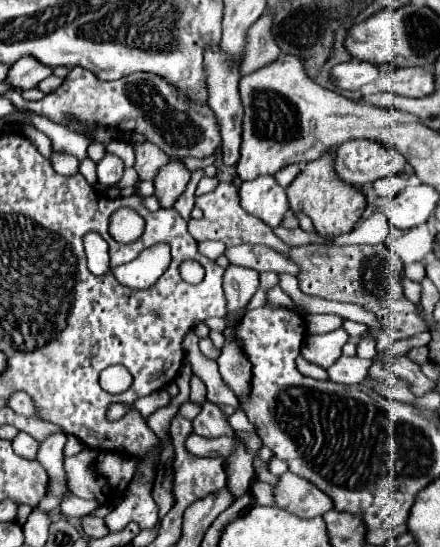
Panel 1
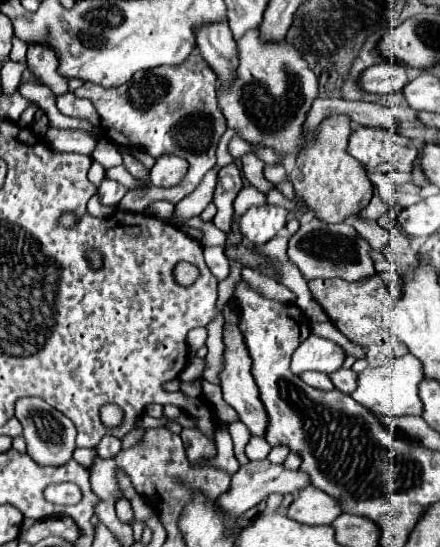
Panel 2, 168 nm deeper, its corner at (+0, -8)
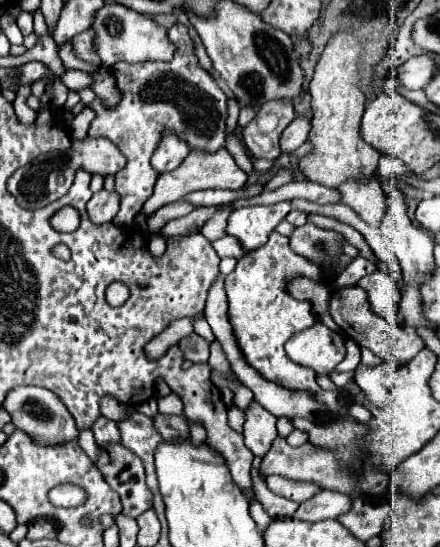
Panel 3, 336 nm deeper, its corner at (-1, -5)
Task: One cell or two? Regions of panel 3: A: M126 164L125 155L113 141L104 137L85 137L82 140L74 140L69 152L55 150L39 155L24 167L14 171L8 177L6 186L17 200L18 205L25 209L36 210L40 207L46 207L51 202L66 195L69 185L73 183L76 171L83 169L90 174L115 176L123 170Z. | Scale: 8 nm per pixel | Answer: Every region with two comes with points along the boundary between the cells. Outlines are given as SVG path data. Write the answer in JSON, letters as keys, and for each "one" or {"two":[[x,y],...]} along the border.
{"A":"one"}

